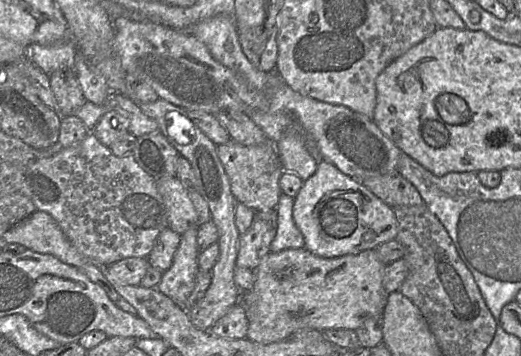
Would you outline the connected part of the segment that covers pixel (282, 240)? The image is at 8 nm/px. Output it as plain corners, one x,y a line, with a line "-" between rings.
282,193
276,207
278,225
270,247
272,253
305,246
304,237
293,220
293,205
294,198

